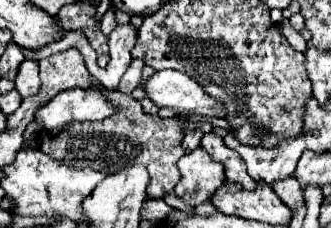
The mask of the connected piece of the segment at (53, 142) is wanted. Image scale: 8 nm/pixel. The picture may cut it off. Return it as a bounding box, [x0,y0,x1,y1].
[38,78,184,198]

